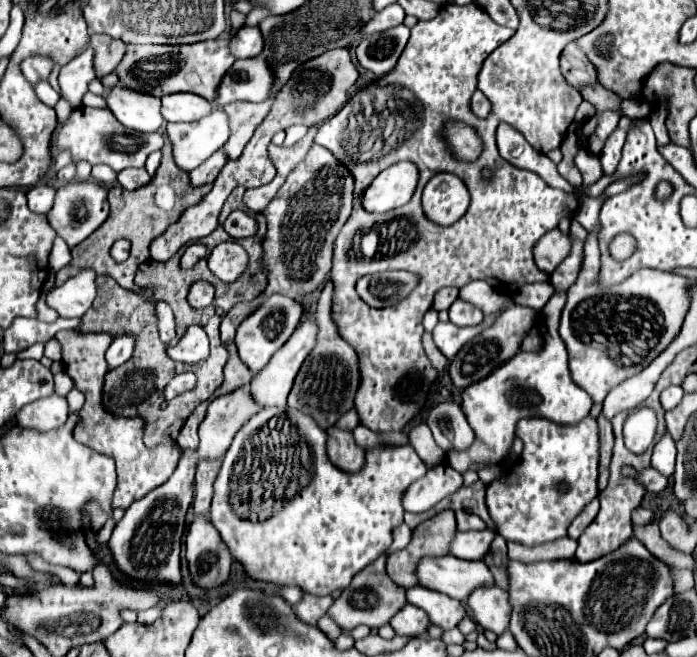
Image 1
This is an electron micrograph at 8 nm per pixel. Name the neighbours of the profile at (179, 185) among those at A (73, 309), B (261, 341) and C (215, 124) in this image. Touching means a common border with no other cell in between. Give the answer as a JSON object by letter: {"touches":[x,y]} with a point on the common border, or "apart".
{"A":{"touches":[78,273]},"B":"apart","C":{"touches":[173,157]}}

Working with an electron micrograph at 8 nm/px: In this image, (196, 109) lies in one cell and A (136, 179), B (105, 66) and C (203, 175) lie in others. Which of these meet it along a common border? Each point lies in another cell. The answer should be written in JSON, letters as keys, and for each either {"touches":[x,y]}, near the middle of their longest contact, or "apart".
{"A":"apart","B":"apart","C":"apart"}

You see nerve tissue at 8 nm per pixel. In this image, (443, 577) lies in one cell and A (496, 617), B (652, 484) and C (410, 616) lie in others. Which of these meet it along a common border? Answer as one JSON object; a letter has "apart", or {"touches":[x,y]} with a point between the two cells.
{"A":{"touches":[477,589]},"B":"apart","C":"apart"}

